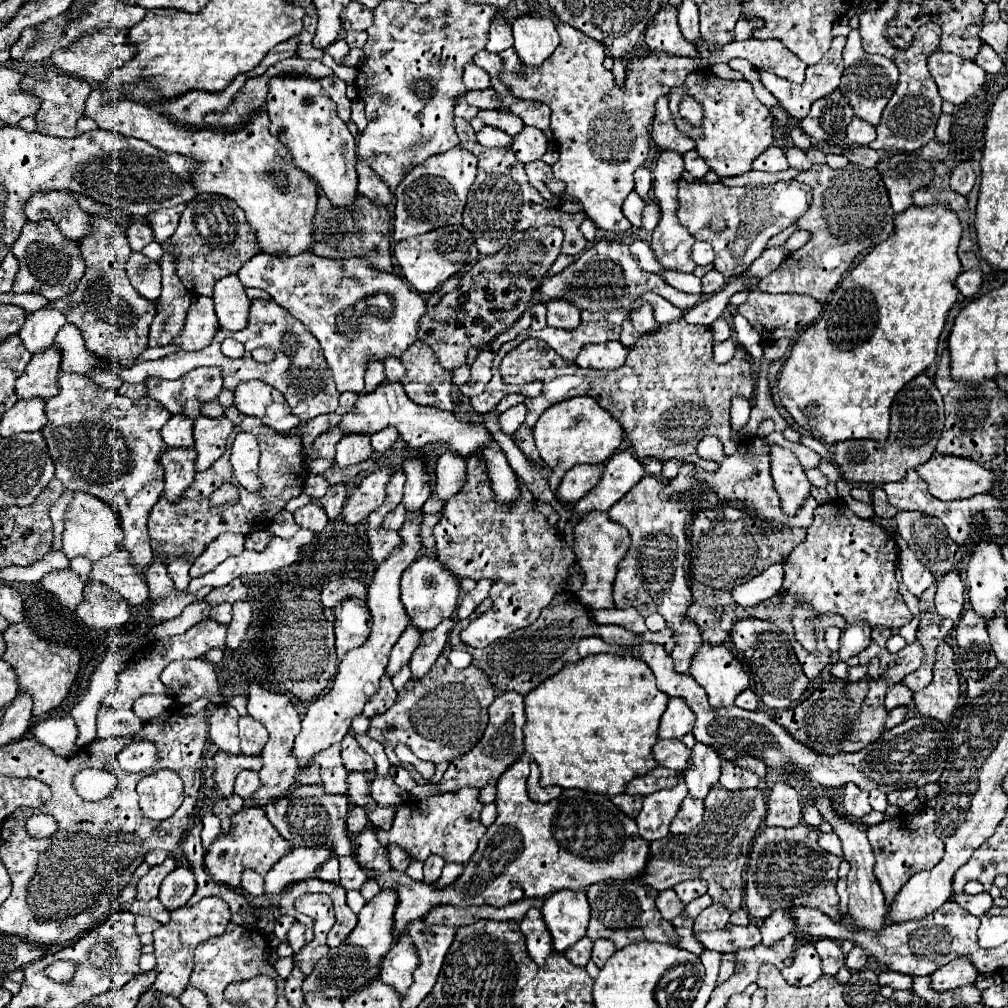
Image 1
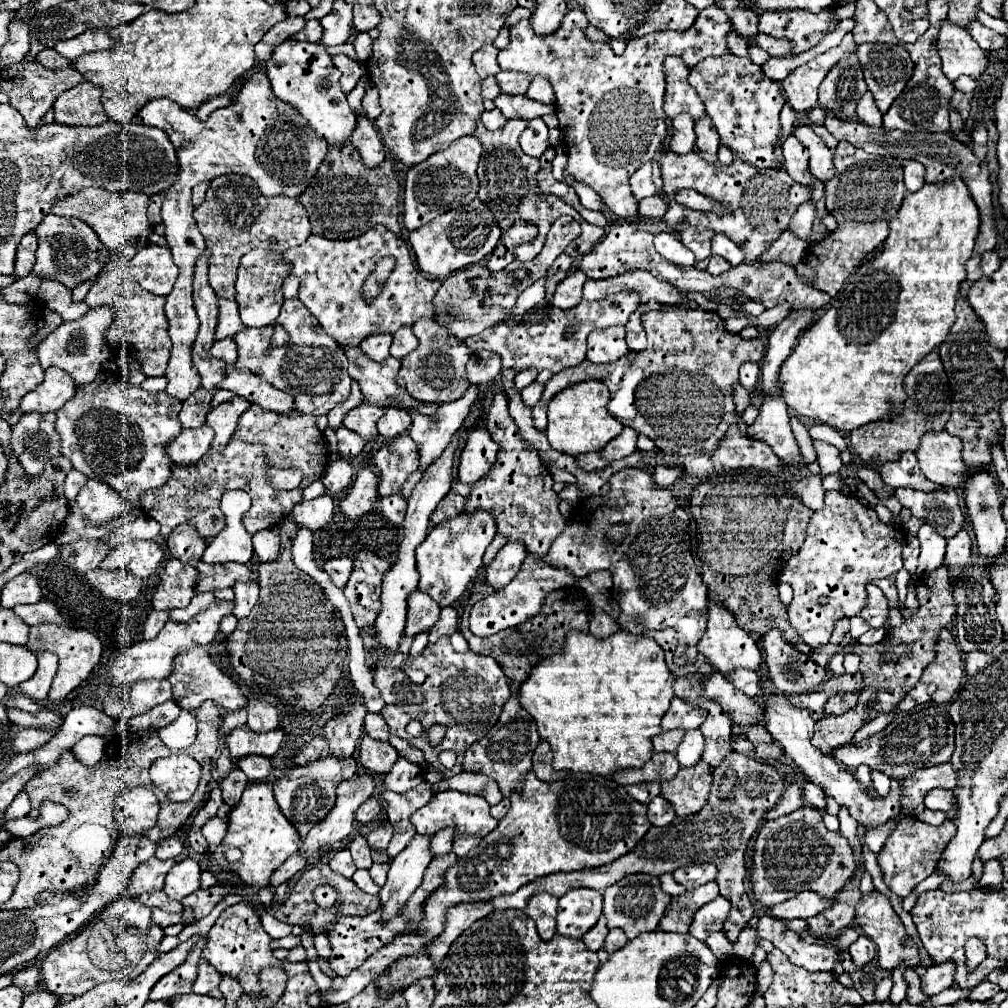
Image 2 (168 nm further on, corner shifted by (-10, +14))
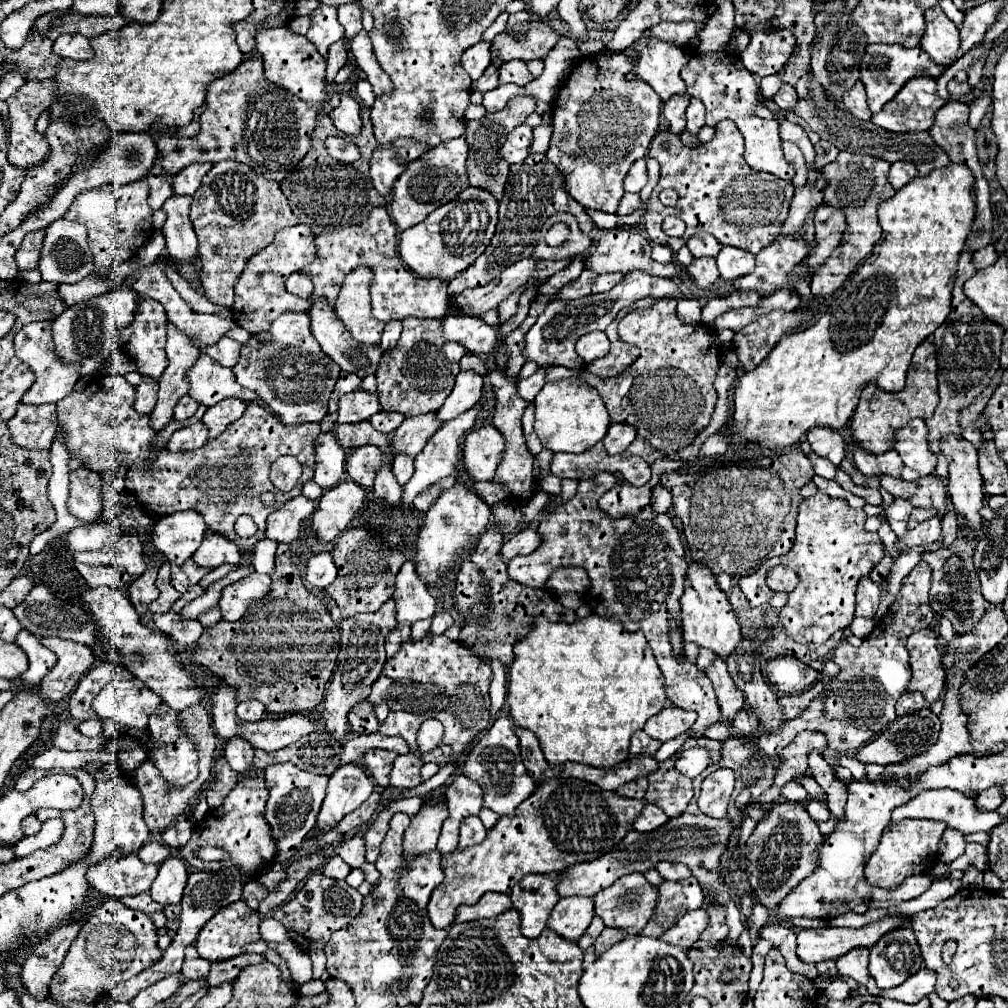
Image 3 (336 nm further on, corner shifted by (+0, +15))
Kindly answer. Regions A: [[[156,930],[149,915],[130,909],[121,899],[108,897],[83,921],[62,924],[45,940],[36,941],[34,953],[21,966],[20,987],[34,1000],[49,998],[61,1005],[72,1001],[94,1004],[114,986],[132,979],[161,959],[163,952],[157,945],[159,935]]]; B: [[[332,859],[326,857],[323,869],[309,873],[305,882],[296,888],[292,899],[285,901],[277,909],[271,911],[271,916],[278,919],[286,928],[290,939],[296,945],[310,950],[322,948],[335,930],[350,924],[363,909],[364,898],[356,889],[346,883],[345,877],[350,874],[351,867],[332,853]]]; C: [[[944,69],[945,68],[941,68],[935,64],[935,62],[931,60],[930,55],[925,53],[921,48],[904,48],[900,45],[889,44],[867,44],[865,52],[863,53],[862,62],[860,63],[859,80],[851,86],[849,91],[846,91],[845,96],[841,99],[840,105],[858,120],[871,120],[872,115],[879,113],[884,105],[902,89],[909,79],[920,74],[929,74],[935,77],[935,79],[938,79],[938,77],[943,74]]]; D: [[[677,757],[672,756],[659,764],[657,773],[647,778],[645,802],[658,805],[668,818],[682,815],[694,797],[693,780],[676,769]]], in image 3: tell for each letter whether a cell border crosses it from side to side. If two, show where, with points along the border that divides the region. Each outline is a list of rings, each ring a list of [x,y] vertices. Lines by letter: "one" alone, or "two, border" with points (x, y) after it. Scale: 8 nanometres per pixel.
A: two, border (82, 921), (79, 931), (71, 941), (61, 964), (49, 980), (49, 997)
B: two, border (320, 872), (332, 878), (344, 880)
C: two, border (859, 80), (864, 87), (866, 103), (872, 114)
D: one

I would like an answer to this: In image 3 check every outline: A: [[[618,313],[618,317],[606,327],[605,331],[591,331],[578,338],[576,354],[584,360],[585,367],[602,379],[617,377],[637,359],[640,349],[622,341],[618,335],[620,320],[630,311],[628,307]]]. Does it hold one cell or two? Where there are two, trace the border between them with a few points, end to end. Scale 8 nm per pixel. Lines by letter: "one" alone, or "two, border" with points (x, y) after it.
A: two, border (605, 331), (609, 341), (609, 350), (604, 356), (592, 360), (585, 366)

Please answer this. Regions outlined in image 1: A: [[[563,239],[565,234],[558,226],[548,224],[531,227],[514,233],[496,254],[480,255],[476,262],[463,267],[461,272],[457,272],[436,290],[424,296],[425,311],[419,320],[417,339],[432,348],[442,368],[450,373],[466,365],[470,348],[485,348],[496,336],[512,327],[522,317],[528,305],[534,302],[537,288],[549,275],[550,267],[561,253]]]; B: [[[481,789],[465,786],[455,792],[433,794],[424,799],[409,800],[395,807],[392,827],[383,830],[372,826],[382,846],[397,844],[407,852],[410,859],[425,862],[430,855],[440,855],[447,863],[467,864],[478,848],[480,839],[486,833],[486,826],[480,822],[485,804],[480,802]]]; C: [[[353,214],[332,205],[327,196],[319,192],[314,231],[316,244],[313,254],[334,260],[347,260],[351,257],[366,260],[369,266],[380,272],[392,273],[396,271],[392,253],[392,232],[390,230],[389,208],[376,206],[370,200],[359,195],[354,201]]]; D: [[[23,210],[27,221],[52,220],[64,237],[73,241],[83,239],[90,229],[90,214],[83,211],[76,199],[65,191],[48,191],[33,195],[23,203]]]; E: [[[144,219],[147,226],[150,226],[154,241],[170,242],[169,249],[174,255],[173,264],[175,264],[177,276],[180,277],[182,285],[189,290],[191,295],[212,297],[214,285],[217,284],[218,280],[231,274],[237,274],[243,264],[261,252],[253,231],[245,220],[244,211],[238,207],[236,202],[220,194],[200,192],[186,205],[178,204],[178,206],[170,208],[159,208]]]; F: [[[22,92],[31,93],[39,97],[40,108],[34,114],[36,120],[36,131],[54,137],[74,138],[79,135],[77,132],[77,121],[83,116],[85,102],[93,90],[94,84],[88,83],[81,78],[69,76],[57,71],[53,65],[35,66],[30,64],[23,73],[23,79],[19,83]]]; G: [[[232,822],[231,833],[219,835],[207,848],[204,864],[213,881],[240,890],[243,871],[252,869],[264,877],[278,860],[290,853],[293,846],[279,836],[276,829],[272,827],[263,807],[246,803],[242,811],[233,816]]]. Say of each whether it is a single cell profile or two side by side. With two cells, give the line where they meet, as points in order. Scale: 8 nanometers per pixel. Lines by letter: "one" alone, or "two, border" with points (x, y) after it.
A: one
B: one
C: one
D: one
E: two, border (185, 205), (177, 223), (169, 240)
F: one
G: one

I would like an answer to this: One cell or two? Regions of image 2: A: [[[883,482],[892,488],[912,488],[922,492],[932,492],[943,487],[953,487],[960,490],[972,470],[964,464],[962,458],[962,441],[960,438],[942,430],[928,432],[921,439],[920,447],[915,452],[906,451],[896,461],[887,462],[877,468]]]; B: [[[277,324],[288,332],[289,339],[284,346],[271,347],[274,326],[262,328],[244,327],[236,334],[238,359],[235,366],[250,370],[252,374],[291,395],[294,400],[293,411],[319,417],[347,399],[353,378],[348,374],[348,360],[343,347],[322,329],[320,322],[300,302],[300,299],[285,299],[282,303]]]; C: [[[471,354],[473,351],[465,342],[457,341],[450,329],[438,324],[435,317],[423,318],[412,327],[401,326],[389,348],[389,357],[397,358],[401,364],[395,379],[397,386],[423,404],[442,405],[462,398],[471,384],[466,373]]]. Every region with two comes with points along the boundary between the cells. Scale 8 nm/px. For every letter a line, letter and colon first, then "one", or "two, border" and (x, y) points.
A: two, border (915, 452), (914, 455), (920, 471), (928, 479), (942, 487)
B: one
C: two, border (411, 327), (412, 333), (417, 340), (417, 345), (399, 359)

